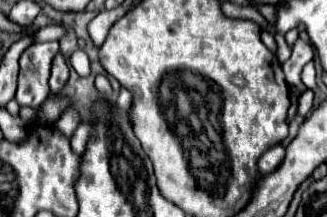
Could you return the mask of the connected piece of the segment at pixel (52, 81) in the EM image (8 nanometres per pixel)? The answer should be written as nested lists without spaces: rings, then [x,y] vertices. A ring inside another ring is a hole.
[[[57,54],[53,58],[53,66],[51,66],[51,78],[49,78],[49,86],[51,86],[51,94],[57,94],[63,90],[65,82],[69,78],[69,66],[63,58],[63,54]]]

